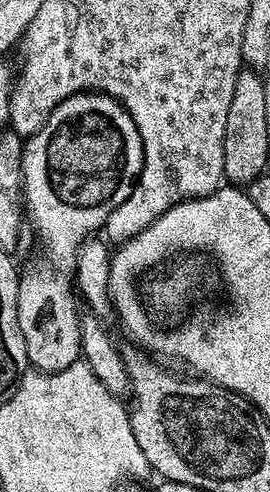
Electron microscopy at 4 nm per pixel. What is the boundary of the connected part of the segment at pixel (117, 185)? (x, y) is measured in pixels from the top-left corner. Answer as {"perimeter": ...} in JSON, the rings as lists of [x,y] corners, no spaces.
{"perimeter":[[[77,93],[68,99],[61,101],[53,111],[48,115],[48,119],[31,137],[25,138],[22,147],[22,196],[24,198],[24,212],[28,218],[29,224],[38,232],[38,241],[42,244],[42,249],[46,252],[46,261],[50,266],[42,269],[39,273],[34,273],[31,277],[26,275],[19,276],[18,279],[18,322],[20,331],[24,335],[24,347],[30,360],[30,365],[35,370],[43,373],[55,373],[64,367],[68,367],[72,362],[82,357],[82,344],[80,343],[80,327],[82,326],[82,317],[78,313],[79,298],[76,296],[76,270],[74,264],[78,258],[78,248],[94,234],[98,229],[101,230],[106,224],[108,215],[128,199],[128,195],[134,190],[138,180],[138,173],[142,169],[142,144],[140,143],[140,131],[136,131],[136,123],[132,115],[114,97],[109,97],[106,93]]]}

